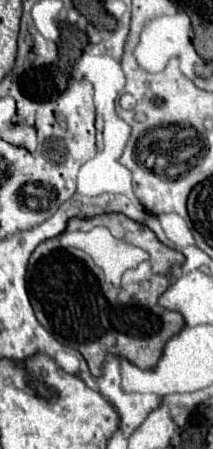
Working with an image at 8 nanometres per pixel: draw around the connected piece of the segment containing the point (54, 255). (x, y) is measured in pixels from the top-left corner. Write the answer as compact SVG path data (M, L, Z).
M102 214L90 220L72 218L66 232L92 230L94 226L106 226L114 238L146 250L146 264L130 270L124 276L124 288L118 290L116 300L110 300L102 290L100 278L90 268L86 268L84 260L60 246L58 238L50 238L34 250L26 276L36 318L58 342L78 350L86 358L90 372L96 378L102 376L102 364L106 362L106 356L124 356L134 366L152 370L162 356L166 340L184 328L182 316L162 308L158 304L158 296L170 286L172 272L178 270L186 258L182 252L164 246L150 228L126 218L124 214Z

